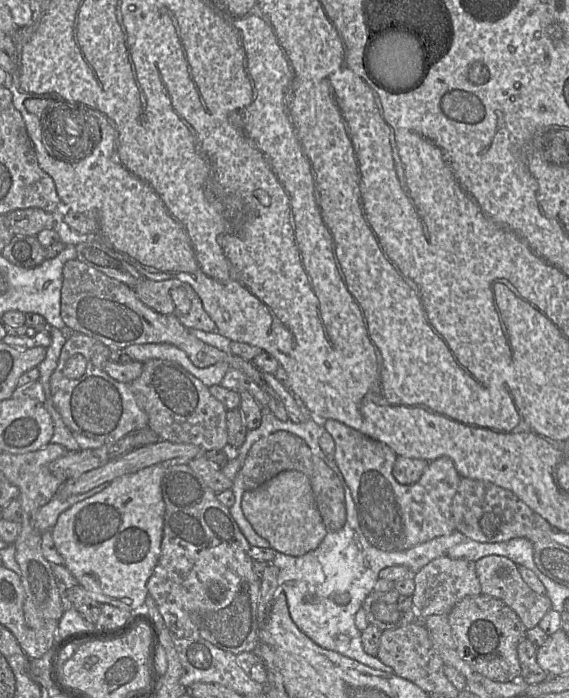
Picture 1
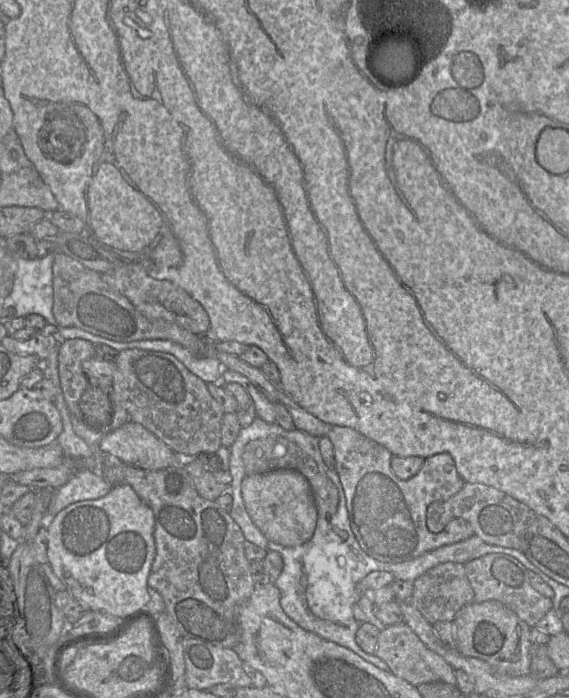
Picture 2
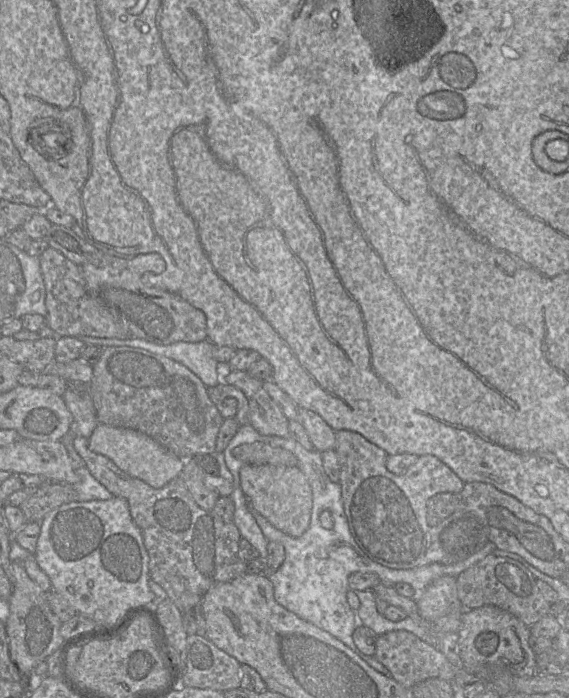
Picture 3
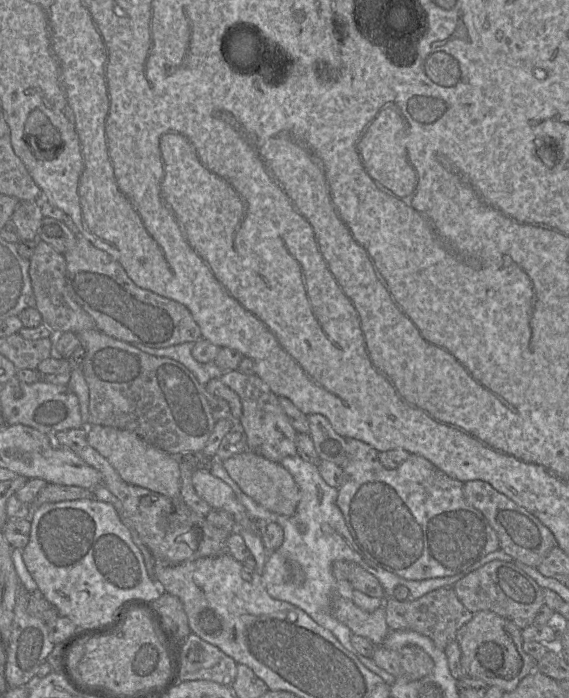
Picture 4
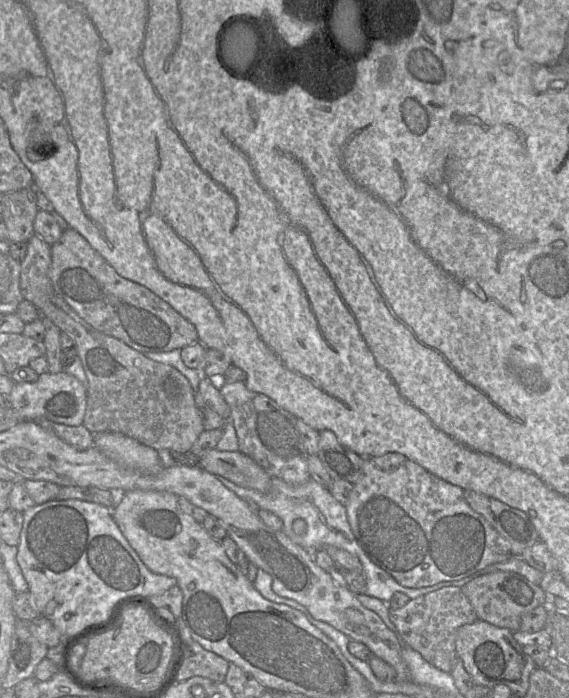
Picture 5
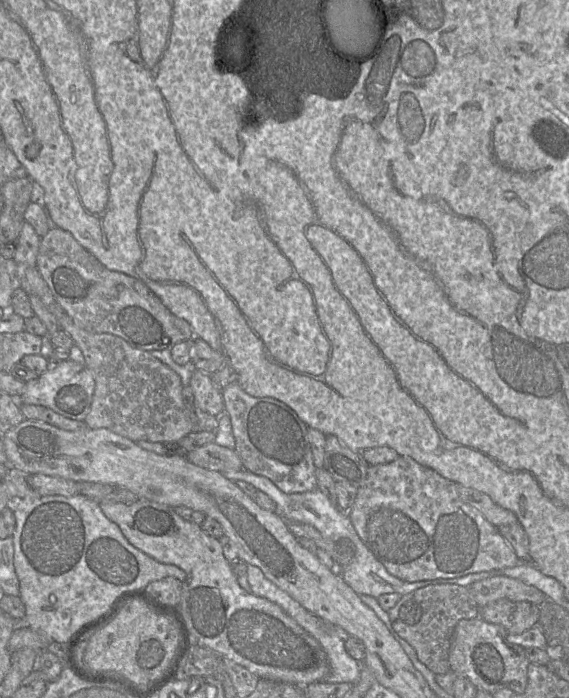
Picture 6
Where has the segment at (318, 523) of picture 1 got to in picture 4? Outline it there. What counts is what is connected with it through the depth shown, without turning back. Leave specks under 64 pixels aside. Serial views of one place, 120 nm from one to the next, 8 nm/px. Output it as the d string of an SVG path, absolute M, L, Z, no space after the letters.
M246 451L224 460L223 467L240 489L265 509L285 516L295 513L300 500L299 487L281 463L268 460L252 451Z

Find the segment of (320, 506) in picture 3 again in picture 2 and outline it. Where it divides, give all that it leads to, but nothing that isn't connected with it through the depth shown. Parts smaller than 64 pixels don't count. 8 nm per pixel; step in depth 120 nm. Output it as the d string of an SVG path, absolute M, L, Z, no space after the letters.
M258 416L248 427L242 427L236 440L230 447L229 472L232 477L231 490L235 493L234 486L238 490L245 478L245 466L242 460L244 446L253 440L269 436L281 436L296 443L317 463L318 468L337 487L339 503L337 511L331 517L318 515L316 528L311 539L295 547L284 547L275 542L268 542L268 551L277 551L283 558L283 568L275 585L280 591L280 605L285 613L300 627L313 632L320 637L346 647L359 655L365 661L377 668L389 672L389 666L375 655L364 652L356 642L356 632L359 624L353 615L353 605L358 603L364 613L364 622L374 625L379 631L386 628L374 615L374 603L371 592L361 591L362 579L372 571L385 571L393 575L395 580L411 581L423 575L431 568L441 563L456 562L465 564L471 561L472 553L484 543L475 534L470 538L439 547L423 555L402 563L384 563L371 558L360 547L349 523L349 514L346 505L344 489L336 470L329 469L322 458L319 448L319 437L310 435L298 429L285 430L277 423L267 423Z

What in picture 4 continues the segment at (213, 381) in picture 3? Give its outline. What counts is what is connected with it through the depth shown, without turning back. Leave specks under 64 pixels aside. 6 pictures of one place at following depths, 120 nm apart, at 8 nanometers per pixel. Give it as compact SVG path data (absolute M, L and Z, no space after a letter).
M132 343L132 345L149 355L155 357L166 357L180 362L196 376L203 386L206 386L211 380L211 376L205 369L204 364L199 363L192 356L194 343L184 343L160 349L149 348L140 343Z

